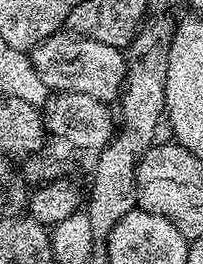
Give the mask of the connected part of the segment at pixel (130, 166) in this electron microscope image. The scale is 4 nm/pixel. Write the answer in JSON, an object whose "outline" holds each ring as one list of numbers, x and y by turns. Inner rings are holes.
{"outline":[[158,16,155,20,147,19,138,29,136,38,129,48,125,49,127,72,125,83,121,86,120,103,122,102,122,116,120,112,120,127,110,140,110,145,97,153,94,164,94,181,88,184,88,199,84,210,88,214,88,222,92,222,92,238,95,242,104,242,110,236,112,226,124,218,124,214,134,211,138,207,138,187,136,186,136,170,144,153,155,143,154,135,158,132,158,123,163,123,166,110,166,75,170,61,170,47,174,41,173,25,166,16]]}

